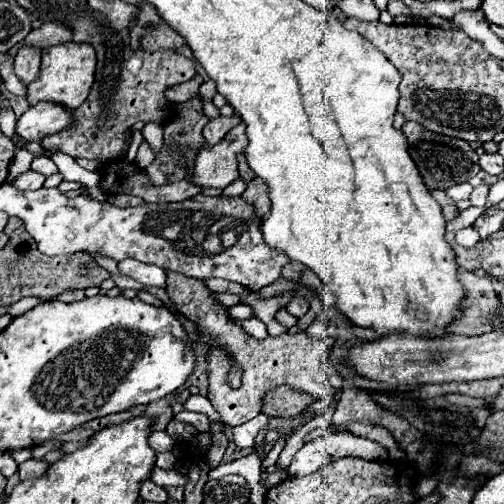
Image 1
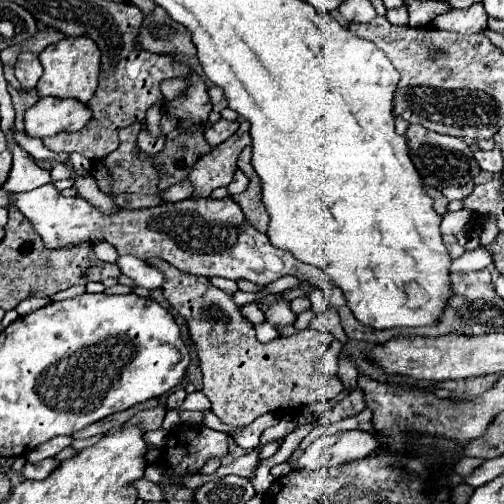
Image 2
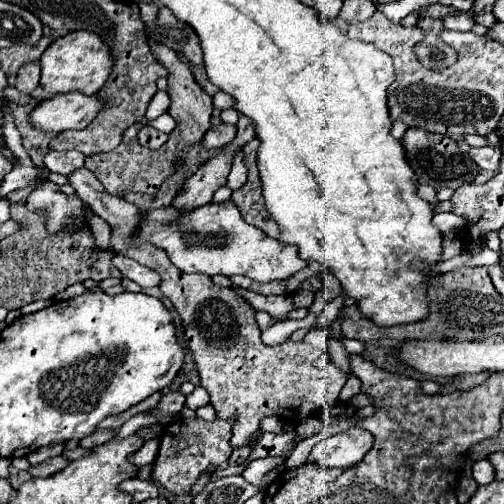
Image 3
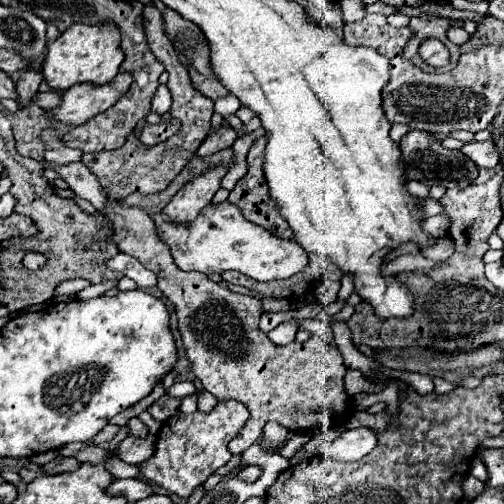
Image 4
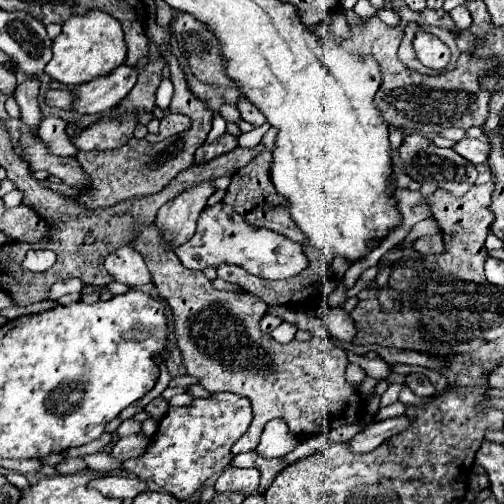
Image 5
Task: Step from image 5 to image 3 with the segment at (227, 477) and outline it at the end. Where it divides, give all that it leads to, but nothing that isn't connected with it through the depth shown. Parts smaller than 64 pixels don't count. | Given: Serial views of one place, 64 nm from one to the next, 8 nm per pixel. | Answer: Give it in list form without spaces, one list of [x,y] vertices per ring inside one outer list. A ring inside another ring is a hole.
[[[268,456],[268,458],[264,458],[264,460],[254,460],[254,462],[248,464],[248,468],[244,470],[242,476],[244,476],[250,484],[254,484],[254,486],[258,486],[258,488],[266,488],[266,486],[268,486],[266,474],[268,474],[272,468],[284,464],[286,458],[288,458],[288,456]]]

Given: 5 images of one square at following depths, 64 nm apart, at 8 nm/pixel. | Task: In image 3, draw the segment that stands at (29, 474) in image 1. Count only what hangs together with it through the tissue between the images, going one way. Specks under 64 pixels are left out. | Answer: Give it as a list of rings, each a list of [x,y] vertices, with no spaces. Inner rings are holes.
[[[56,456],[56,458],[48,458],[48,460],[44,460],[44,462],[38,464],[38,466],[30,466],[28,472],[30,472],[32,476],[46,478],[46,476],[52,476],[52,474],[64,470],[64,468],[68,466],[68,462],[70,462],[70,460],[66,460],[64,456]]]

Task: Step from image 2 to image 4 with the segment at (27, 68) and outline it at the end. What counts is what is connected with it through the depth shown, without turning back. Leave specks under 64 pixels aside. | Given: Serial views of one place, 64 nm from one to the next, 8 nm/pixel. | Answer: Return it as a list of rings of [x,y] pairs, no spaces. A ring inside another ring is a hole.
[[[34,68],[26,70],[26,72],[18,78],[16,90],[18,90],[18,96],[20,96],[20,100],[22,100],[22,106],[30,104],[32,96],[38,92],[40,82],[42,82],[42,74],[40,74],[38,70],[34,70]]]

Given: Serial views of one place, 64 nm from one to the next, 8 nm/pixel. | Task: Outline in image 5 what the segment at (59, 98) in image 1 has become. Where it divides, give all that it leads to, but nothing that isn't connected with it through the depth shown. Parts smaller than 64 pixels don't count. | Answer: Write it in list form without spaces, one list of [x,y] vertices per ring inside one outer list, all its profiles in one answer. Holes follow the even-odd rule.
[[[88,12],[88,16],[72,16],[62,26],[62,34],[52,42],[52,60],[46,64],[46,74],[60,84],[78,86],[98,76],[108,76],[126,58],[122,26],[116,18],[104,12]]]

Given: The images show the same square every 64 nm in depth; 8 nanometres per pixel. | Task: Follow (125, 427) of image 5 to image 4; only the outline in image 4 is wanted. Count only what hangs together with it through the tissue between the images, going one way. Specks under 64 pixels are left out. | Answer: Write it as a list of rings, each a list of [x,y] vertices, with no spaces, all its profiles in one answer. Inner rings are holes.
[[[132,418],[127,423],[131,435],[145,438],[149,434],[147,426],[138,418]]]

